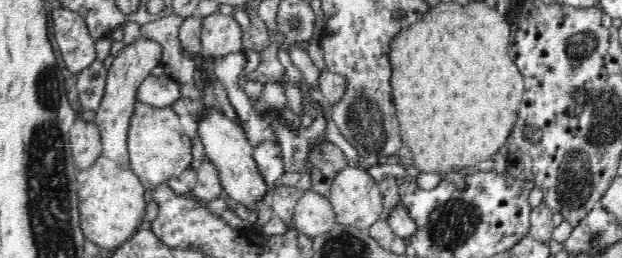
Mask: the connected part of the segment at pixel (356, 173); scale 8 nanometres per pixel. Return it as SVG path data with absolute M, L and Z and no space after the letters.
M364 165L347 166L334 177L331 184L330 194L327 197L336 215L336 223L355 226L359 229L369 229L378 219L383 211L383 196L376 179L364 170Z

